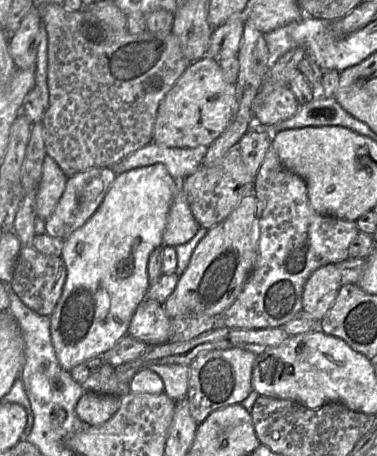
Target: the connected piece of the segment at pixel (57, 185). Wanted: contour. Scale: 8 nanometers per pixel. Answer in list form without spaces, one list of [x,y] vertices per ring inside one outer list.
[[[49,155],[43,162],[42,175],[36,194],[36,214],[47,220],[54,212],[67,183],[68,177]]]

